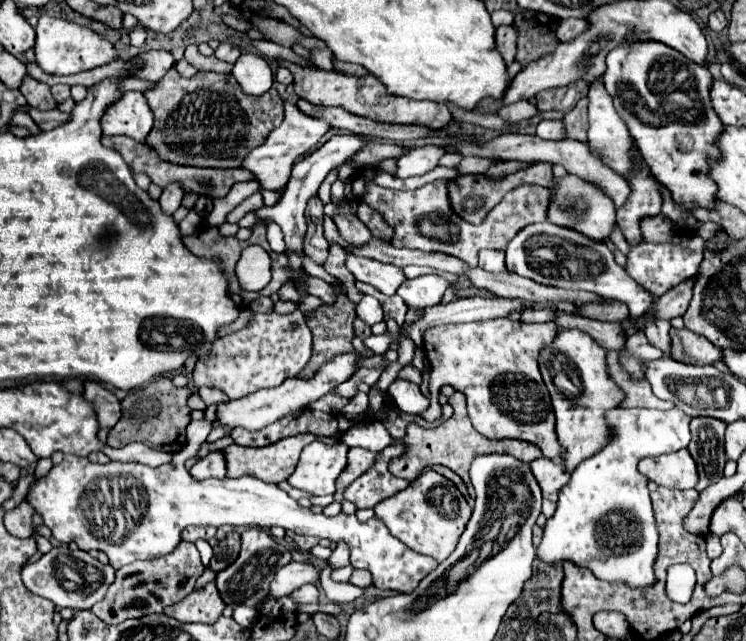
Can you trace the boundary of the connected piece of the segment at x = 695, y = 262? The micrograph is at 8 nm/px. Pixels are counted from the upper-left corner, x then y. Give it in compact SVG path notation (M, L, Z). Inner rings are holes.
M685 236L681 240L681 244L637 244L631 248L629 256L627 256L627 274L639 284L643 286L649 294L653 294L655 298L663 296L667 290L671 290L671 286L677 286L679 282L691 278L693 274L697 274L699 270L699 262L703 260L703 246L705 240L703 238L693 238L693 236Z

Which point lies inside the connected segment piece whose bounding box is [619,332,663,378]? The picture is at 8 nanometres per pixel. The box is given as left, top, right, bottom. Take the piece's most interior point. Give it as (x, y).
(638, 350)

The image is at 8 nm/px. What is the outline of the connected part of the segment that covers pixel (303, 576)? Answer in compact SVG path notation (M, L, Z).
M289 562L287 566L283 566L271 586L269 586L269 596L273 598L283 598L283 596L289 596L293 590L301 588L303 584L317 584L319 582L319 574L321 574L321 568L313 566L311 562Z

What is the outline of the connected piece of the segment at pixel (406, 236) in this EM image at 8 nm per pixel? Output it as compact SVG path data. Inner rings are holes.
M385 160L379 166L355 166L351 164L359 176L369 180L367 192L361 198L363 202L367 202L369 206L373 206L375 210L379 210L383 214L383 218L389 222L389 226L395 230L393 236L393 246L395 248L415 248L415 250L423 250L423 252L443 252L443 254L451 254L459 260L465 260L471 266L477 266L477 252L481 248L491 248L491 250L505 250L507 244L511 242L511 238L515 238L515 234L519 230L523 230L523 226L535 224L535 222L545 222L547 220L547 206L549 206L549 188L543 186L519 186L517 190L511 190L509 194L505 194L502 201L495 206L487 215L486 219L479 226L473 226L469 222L465 222L463 218L459 218L447 200L447 180L437 180L431 182L427 186L421 186L417 190L411 192L401 192L401 190L387 190L381 188L377 184L371 182L371 174L375 172L375 168L381 168L385 172L393 172L395 170L395 160Z

